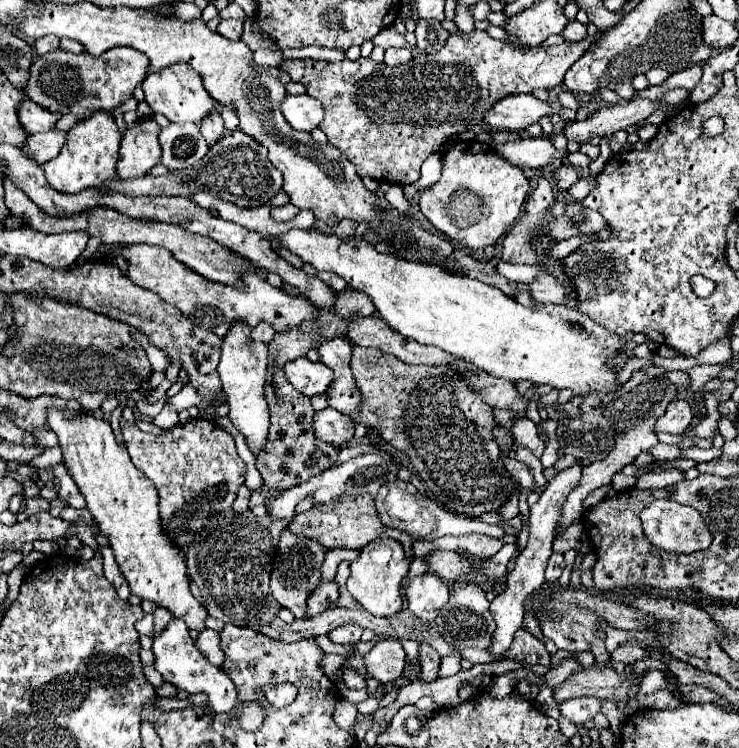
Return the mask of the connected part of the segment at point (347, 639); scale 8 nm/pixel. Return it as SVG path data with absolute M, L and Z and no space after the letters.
M343 625L343 627L337 627L333 631L327 633L327 637L337 643L337 645L353 645L361 639L361 627L359 625Z

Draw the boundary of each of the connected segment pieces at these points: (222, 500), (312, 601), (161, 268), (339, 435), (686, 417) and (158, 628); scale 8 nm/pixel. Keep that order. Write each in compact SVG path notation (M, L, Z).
M191 419L161 437L143 433L131 425L121 425L121 433L131 461L155 483L161 495L159 509L165 533L179 549L187 551L205 519L229 509L245 481L245 463L237 455L233 437L217 423L205 419Z
M319 583L317 591L309 597L307 605L309 605L309 617L315 617L319 613L323 613L325 609L329 609L333 605L333 601L337 601L339 597L339 587L337 583Z
M148 244L137 245L137 247L122 245L123 247L111 250L111 255L127 257L127 275L135 285L157 293L161 299L175 305L185 317L189 317L189 321L201 325L207 331L213 331L217 337L225 337L225 333L231 329L235 321L247 323L251 329L255 329L257 323L267 321L273 325L277 333L285 333L293 327L299 327L303 321L311 321L319 317L319 311L311 301L307 301L301 295L289 295L283 287L277 289L269 285L263 275L245 273L241 277L243 283L241 287L221 285L205 277L199 277L191 269L185 269L185 265L181 265L167 249Z
M331 407L317 411L313 417L313 433L317 439L325 443L343 445L353 439L353 431L355 431L355 421L343 413L337 413Z
M677 397L677 401L673 401L673 405L669 405L667 413L663 417L657 419L655 423L655 433L683 433L693 419L693 409L691 409L691 401L687 397Z
M157 607L157 611L153 613L153 617L155 617L155 627L153 627L153 635L151 637L155 637L155 635L159 635L165 627L167 627L167 623L171 621L171 613L167 611L167 609L161 609L161 607Z

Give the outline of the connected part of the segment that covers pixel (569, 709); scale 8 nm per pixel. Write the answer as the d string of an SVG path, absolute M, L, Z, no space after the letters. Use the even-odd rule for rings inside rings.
M573 697L571 701L563 701L559 711L575 725L583 725L587 719L595 717L601 709L601 701L595 697Z

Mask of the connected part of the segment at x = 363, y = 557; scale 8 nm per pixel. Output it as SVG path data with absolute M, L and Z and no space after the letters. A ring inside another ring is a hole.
M377 539L361 547L359 557L351 563L351 575L347 589L353 599L377 617L389 617L401 611L401 579L409 571L409 559L403 553L403 545L395 539Z

